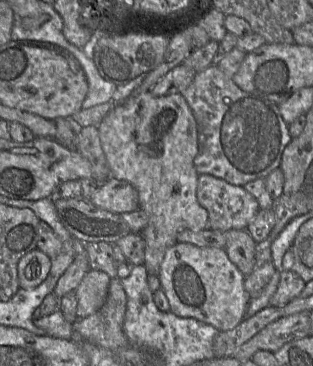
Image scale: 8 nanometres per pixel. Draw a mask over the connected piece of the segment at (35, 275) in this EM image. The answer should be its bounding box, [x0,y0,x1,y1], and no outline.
[18,249,51,289]

